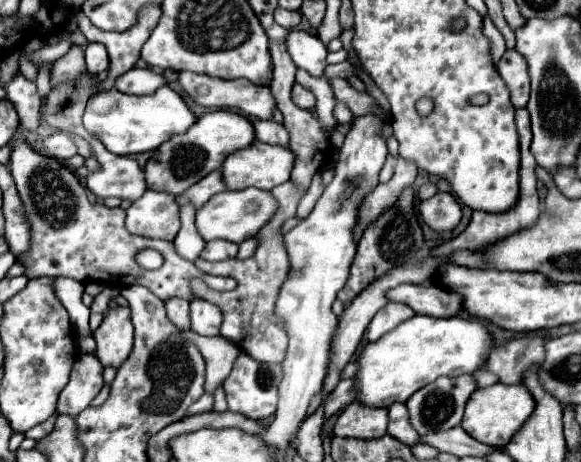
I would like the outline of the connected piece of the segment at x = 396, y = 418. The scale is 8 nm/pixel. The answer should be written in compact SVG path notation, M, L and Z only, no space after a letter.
M394 402L388 406L388 434L414 446L418 442L418 432L412 428L408 418L408 408L402 402Z

